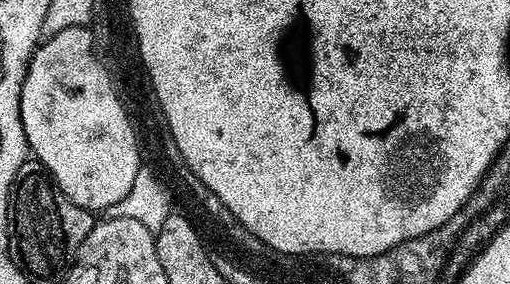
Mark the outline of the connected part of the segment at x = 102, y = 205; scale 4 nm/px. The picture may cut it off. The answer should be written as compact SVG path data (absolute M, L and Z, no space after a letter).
M64 30L62 36L48 38L39 43L30 64L26 67L26 77L20 94L20 118L24 122L24 134L30 143L31 153L39 164L45 166L47 172L50 173L50 179L58 185L59 190L69 200L76 202L76 206L87 208L95 214L102 214L105 213L108 206L116 206L116 202L120 202L120 198L124 198L124 194L128 194L128 190L132 190L132 182L136 182L136 174L140 167L140 136L136 130L126 130L132 120L122 120L122 116L118 116L118 100L110 100L110 86L102 84L102 72L98 72L98 68L94 68L94 60L86 60L86 38L72 36L70 30Z

